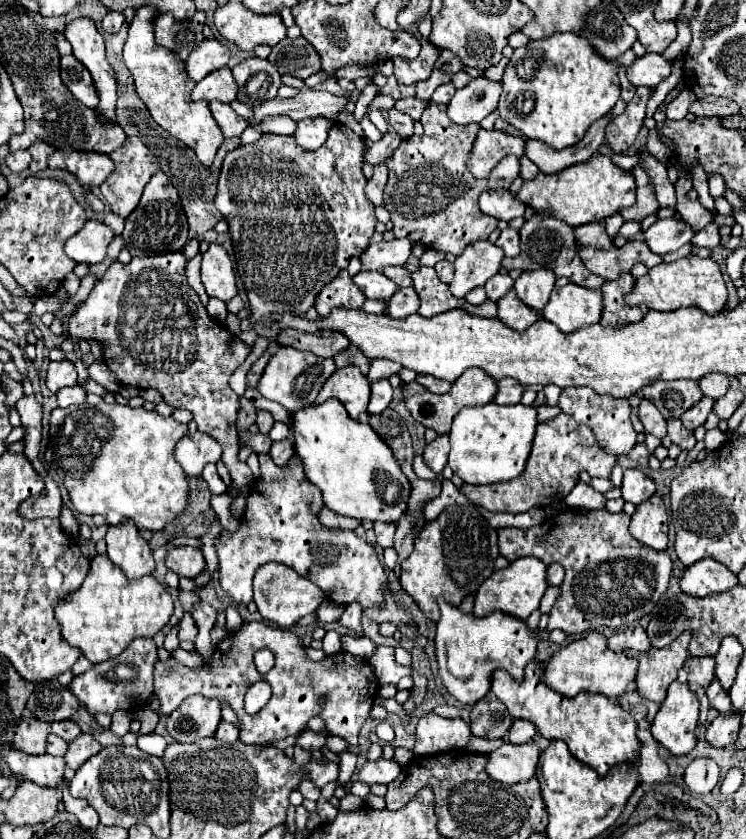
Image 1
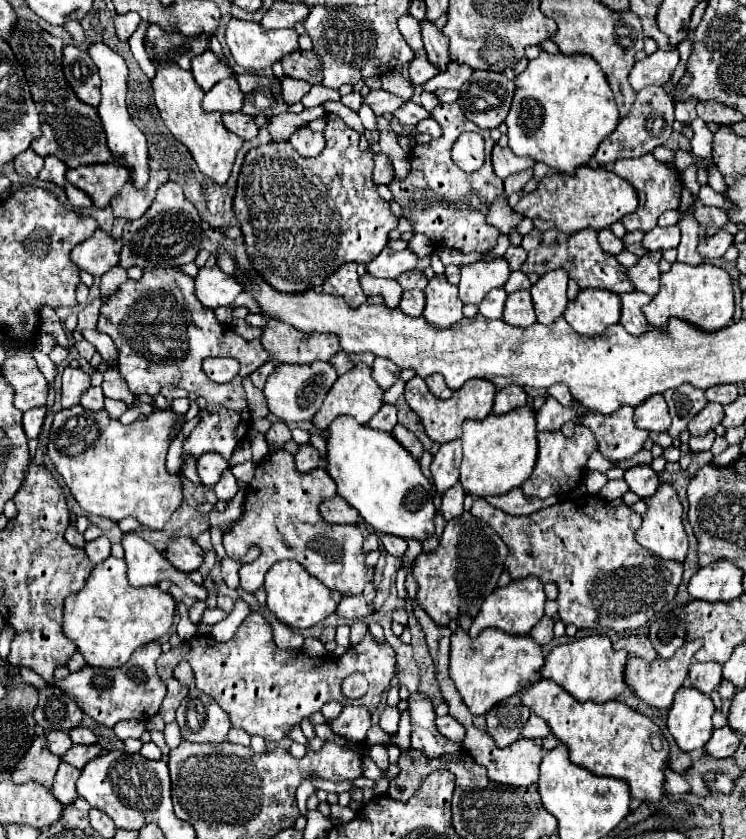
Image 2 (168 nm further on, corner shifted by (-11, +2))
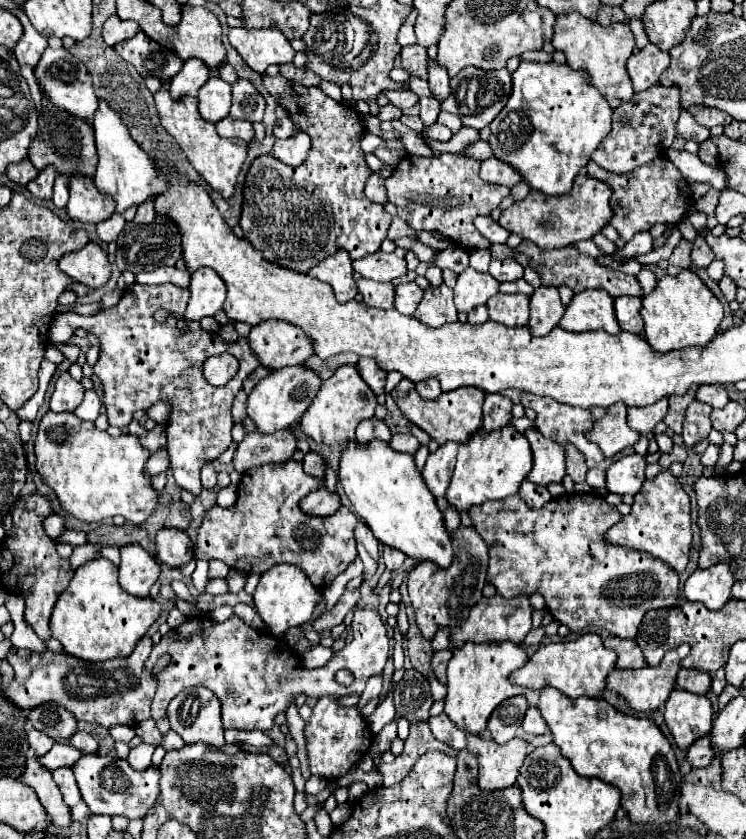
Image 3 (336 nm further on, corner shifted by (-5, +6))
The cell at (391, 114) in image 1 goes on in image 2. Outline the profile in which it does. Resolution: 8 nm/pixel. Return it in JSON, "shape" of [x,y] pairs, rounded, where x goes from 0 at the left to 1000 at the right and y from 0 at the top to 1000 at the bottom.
{"shape":[[[582,141],[566,143],[566,145],[558,150],[558,155],[560,155],[560,157],[568,157],[568,160],[576,160],[582,167],[592,162],[592,153],[590,153],[590,148],[587,148]]]}

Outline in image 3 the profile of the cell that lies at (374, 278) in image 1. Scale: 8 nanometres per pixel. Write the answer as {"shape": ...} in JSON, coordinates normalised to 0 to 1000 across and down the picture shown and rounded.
{"shape":[[[483,331],[477,338],[480,338],[480,348],[488,353],[488,360],[496,367],[520,369],[528,365],[528,338],[525,336],[509,338],[493,331]]]}

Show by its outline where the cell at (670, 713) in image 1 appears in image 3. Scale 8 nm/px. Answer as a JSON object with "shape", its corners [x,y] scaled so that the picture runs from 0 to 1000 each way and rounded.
{"shape":[[[903,820],[890,841],[890,858],[912,894],[922,894],[936,880],[952,875],[954,839],[946,830],[930,830],[914,820]]]}

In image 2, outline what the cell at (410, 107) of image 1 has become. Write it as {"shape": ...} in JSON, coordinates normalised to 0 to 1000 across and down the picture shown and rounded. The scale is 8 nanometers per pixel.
{"shape":[[[552,119],[542,122],[542,124],[528,133],[528,141],[531,141],[536,148],[544,148],[544,150],[558,150],[563,143],[568,143],[568,141],[574,141],[574,138],[576,138],[576,136],[574,136],[566,126],[555,124]]]}

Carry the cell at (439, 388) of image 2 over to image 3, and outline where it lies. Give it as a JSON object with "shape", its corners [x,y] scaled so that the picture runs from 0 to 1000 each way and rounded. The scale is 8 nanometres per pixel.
{"shape":[[[574,451],[574,453],[560,455],[560,458],[558,458],[558,465],[560,465],[560,470],[563,470],[566,474],[571,474],[571,477],[584,477],[584,474],[592,470],[590,455],[587,455],[584,451]]]}

